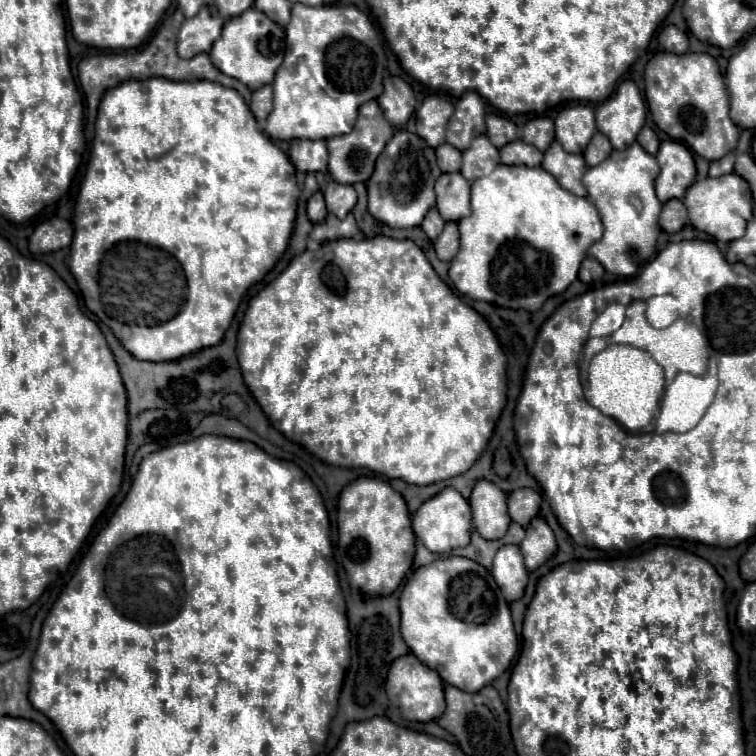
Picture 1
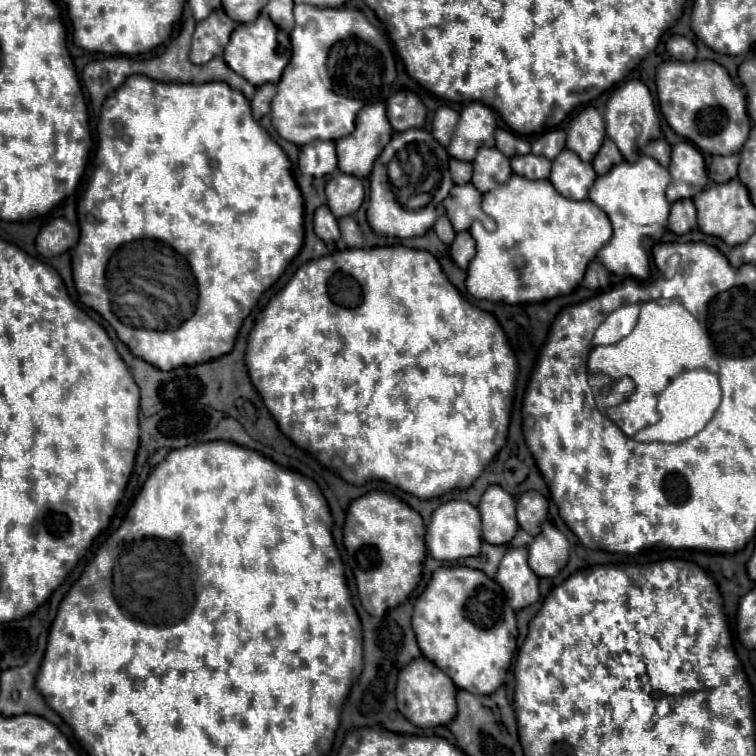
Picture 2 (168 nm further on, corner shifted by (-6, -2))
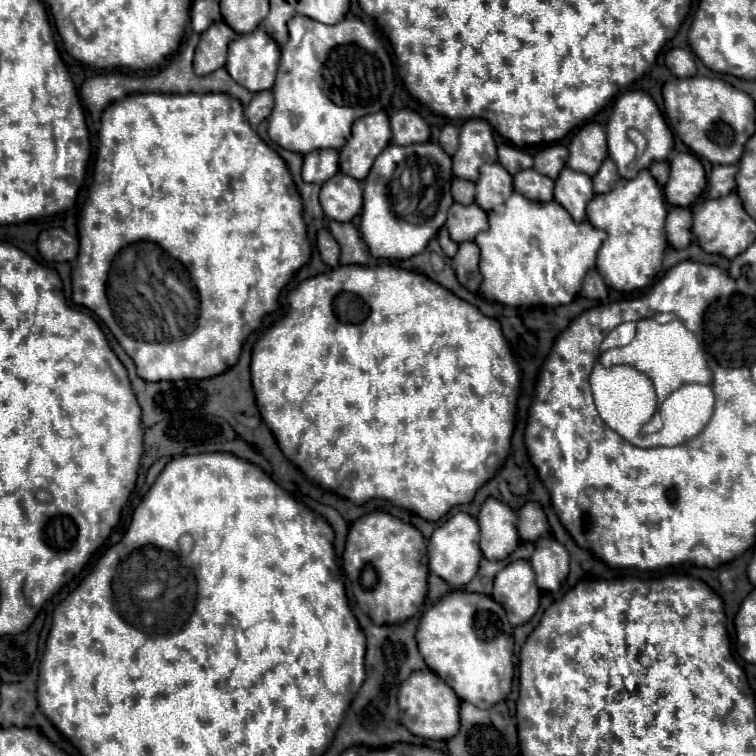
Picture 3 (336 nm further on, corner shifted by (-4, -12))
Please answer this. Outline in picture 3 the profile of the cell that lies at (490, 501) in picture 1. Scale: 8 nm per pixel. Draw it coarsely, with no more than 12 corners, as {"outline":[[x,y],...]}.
{"outline":[[487,498],[477,516],[487,560],[517,546],[517,514]]}

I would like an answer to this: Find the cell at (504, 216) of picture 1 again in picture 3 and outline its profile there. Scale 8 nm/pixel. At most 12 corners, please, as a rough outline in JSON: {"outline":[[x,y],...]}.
{"outline":[[513,192],[479,234],[479,292],[561,306],[605,232]]}

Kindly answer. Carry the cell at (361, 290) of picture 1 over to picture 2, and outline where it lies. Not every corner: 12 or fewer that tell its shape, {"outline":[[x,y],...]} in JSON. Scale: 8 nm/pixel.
{"outline":[[427,250],[305,262],[245,364],[349,484],[467,488],[517,362]]}

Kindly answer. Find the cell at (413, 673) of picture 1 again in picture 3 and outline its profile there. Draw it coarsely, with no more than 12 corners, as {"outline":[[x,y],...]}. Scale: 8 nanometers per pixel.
{"outline":[[431,670],[399,688],[401,724],[449,740],[459,728],[457,694]]}

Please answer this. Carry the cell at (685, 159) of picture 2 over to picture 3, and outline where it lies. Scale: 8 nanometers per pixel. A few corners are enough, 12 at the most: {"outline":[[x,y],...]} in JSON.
{"outline":[[691,152],[671,158],[665,198],[691,206],[705,190],[705,170]]}

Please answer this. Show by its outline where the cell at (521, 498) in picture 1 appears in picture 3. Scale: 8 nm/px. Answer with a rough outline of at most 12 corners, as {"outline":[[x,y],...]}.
{"outline":[[539,502],[519,510],[519,536],[535,542],[547,532],[547,518]]}

